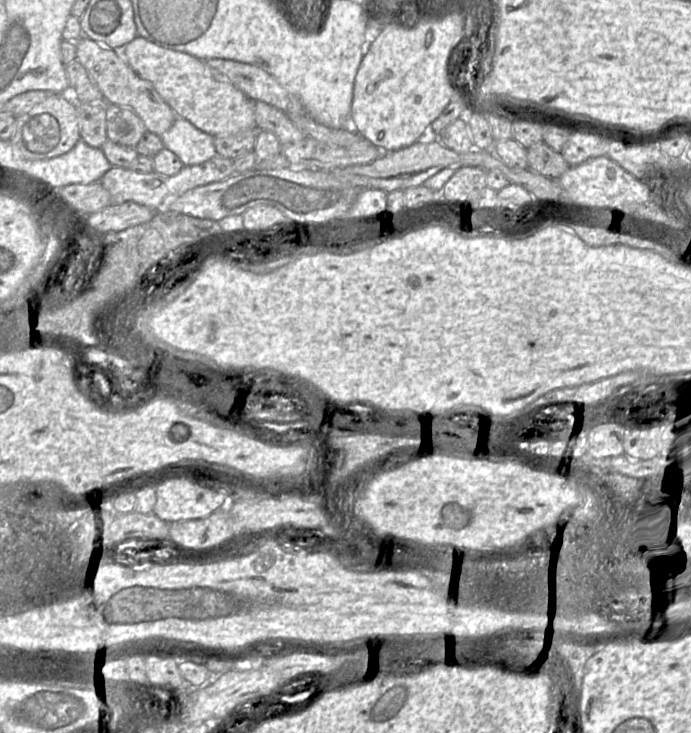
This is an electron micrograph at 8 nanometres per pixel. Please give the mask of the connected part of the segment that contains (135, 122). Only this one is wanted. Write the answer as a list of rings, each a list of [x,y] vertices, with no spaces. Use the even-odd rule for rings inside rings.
[[[106,104],[106,134],[109,140],[136,147],[145,132],[144,122],[129,107]]]

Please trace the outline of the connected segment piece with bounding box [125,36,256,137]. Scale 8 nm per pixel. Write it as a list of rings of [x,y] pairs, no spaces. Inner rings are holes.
[[[136,36],[125,47],[125,60],[127,64],[141,78],[153,84],[177,117],[188,120],[196,128],[213,137],[233,135],[240,131],[256,129],[254,117],[255,101],[248,98],[240,89],[227,80],[221,72],[211,69],[203,60],[184,52],[161,47],[140,36]]]

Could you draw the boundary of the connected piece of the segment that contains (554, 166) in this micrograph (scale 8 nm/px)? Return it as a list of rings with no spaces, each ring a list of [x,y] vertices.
[[[543,141],[527,149],[527,158],[529,169],[552,179],[559,179],[570,168],[561,152],[555,152]]]

